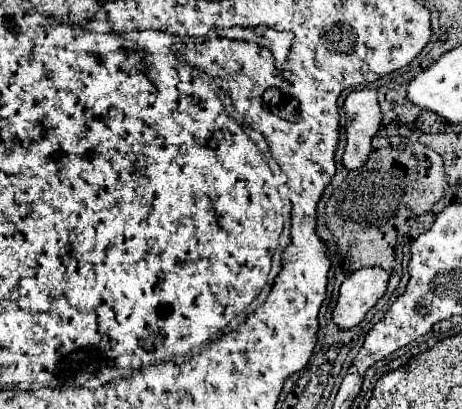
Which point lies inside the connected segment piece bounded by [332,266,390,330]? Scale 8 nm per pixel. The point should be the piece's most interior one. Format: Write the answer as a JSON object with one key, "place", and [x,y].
{"place":[362,289]}

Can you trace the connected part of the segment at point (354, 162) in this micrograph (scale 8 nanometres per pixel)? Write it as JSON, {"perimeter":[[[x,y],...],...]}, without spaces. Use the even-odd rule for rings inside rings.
{"perimeter":[[[352,90],[344,100],[346,146],[342,162],[348,170],[364,166],[372,150],[370,142],[382,124],[382,108],[376,90]]]}

